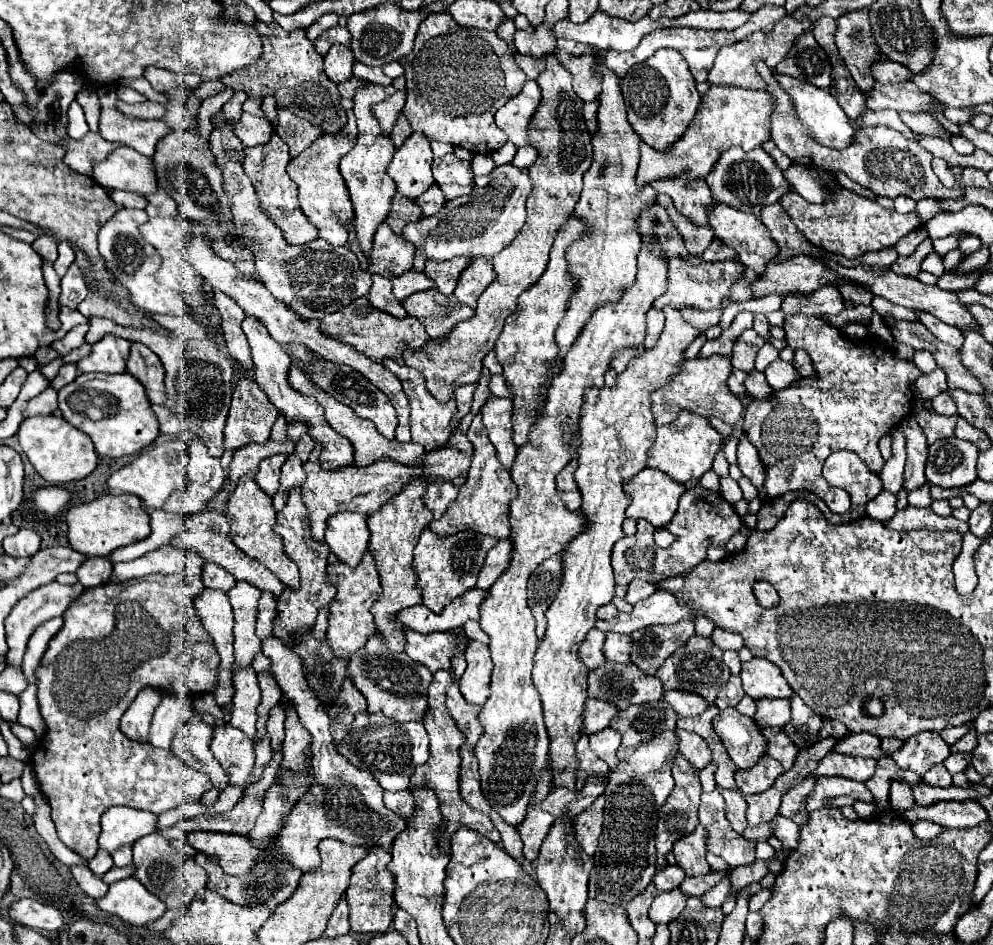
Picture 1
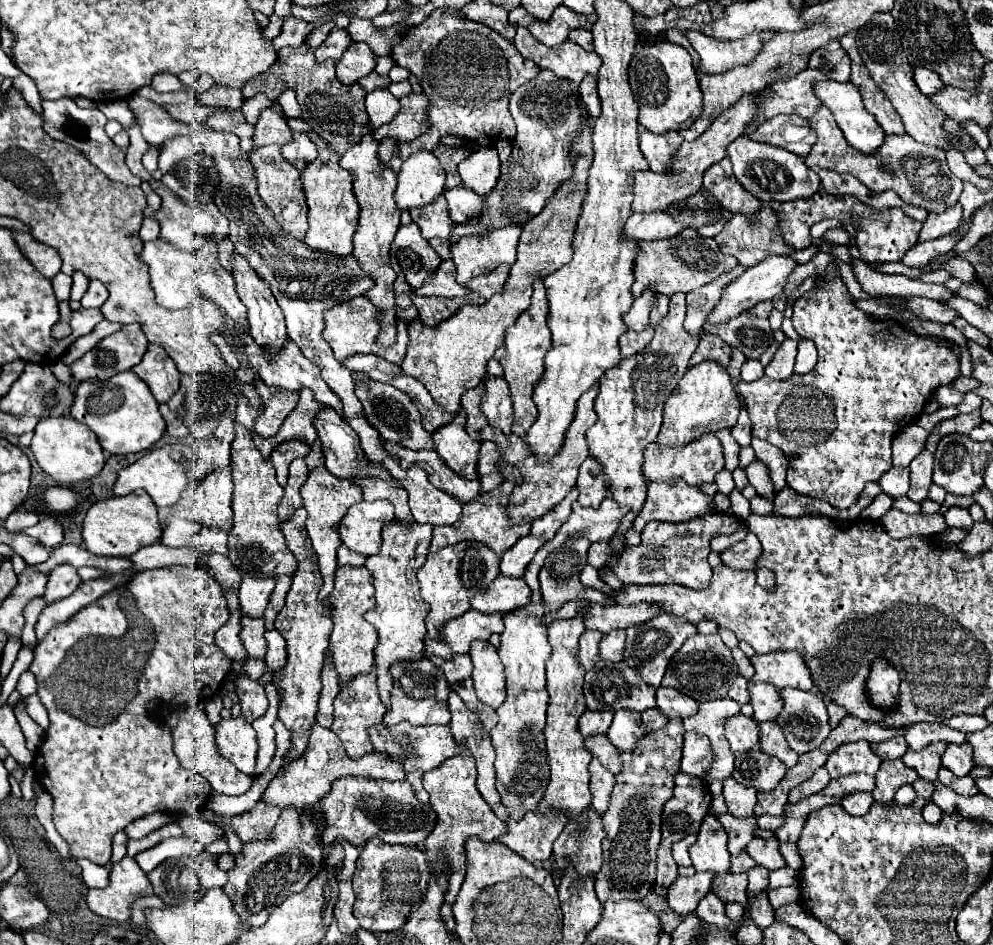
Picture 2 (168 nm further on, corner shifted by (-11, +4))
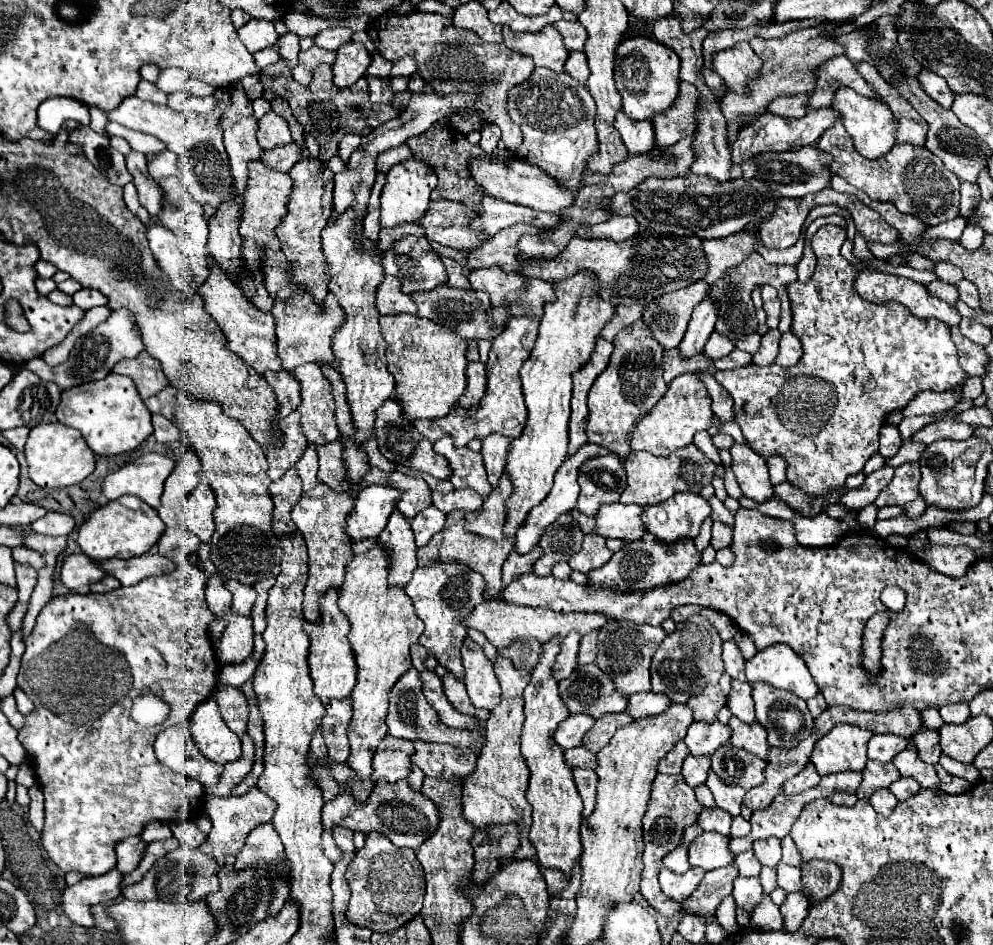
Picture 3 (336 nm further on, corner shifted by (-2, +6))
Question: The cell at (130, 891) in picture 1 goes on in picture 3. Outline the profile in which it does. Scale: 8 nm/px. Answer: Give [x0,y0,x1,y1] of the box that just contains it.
[62,870,122,926]

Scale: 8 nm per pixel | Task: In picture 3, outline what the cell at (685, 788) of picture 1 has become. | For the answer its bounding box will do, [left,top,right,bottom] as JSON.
[640,774,702,916]

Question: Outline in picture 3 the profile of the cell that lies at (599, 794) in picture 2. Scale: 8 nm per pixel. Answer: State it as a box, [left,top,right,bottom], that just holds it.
[572,768,598,818]

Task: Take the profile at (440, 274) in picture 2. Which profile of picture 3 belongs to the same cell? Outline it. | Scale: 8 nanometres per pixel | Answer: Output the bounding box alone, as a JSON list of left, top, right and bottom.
[442,258,470,290]

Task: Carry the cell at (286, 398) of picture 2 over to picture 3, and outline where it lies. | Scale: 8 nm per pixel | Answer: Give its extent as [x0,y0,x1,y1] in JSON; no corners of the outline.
[264,372,300,420]

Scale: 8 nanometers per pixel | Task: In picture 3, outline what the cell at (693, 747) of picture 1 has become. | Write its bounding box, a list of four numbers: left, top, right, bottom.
[658,740,688,774]

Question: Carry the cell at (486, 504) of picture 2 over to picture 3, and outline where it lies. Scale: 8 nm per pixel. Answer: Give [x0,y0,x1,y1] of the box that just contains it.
[418,510,514,600]

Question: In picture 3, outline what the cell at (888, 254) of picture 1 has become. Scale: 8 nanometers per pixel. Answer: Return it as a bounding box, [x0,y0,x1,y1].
[702,230,754,284]

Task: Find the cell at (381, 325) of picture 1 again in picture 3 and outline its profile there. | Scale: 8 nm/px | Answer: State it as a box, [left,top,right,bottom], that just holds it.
[272,294,342,372]

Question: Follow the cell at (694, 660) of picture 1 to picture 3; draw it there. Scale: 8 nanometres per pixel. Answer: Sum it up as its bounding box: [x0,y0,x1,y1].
[650,614,722,704]

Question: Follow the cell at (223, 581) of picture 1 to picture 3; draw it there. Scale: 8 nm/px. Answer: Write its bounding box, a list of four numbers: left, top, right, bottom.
[214,684,248,736]

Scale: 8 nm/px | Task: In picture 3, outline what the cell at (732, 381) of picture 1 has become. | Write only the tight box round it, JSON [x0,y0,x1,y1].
[704,332,734,360]

